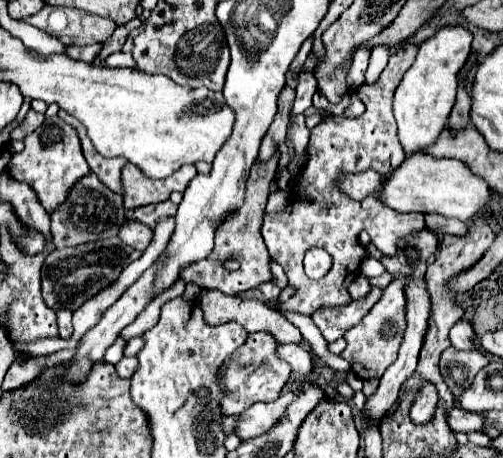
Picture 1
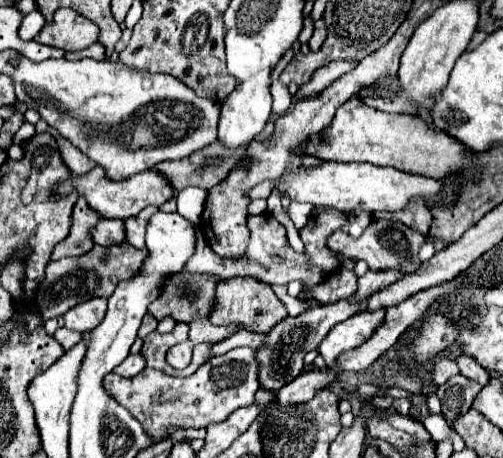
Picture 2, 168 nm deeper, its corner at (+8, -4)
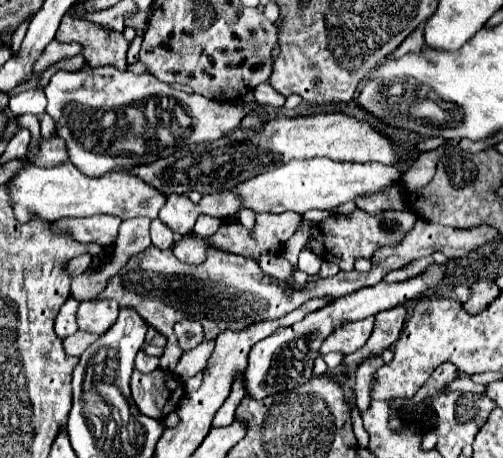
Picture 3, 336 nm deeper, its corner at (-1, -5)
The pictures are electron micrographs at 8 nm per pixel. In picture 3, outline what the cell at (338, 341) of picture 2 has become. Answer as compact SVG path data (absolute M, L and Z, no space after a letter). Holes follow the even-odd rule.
M364 318L360 322L348 322L340 328L336 328L322 344L320 354L328 352L340 352L340 354L350 354L356 352L366 344L374 328L374 318Z

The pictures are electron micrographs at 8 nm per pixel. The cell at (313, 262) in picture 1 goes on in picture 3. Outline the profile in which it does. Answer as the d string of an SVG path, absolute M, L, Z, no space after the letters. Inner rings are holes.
M308 246L302 248L300 260L298 260L298 268L300 268L300 270L304 270L308 276L316 276L318 270L320 270L320 262L322 262L322 260L320 260Z

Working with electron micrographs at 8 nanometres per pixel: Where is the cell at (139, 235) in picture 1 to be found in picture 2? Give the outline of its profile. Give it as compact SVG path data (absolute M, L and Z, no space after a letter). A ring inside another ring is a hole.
M103 219L95 227L91 227L89 233L91 233L91 239L103 247L119 245L125 241L125 225L121 219Z

